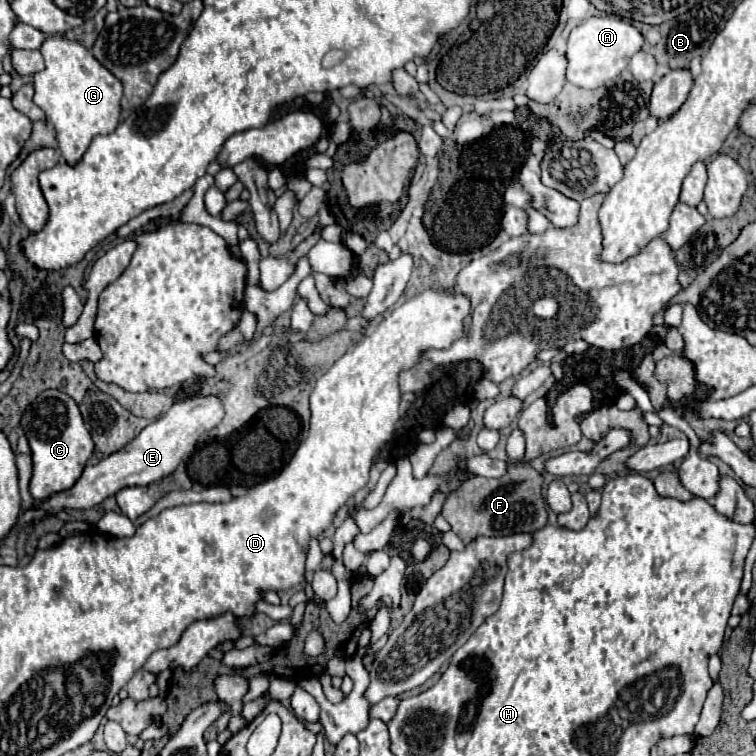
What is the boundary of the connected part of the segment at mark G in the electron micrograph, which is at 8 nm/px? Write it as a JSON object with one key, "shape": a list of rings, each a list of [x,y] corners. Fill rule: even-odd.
{"shape":[[[62,35],[48,37],[42,45],[42,57],[46,67],[34,75],[34,103],[46,113],[46,119],[56,129],[56,141],[60,147],[62,157],[68,161],[68,165],[76,165],[82,155],[86,153],[90,141],[94,135],[106,135],[112,133],[120,121],[120,99],[122,99],[122,83],[102,65],[96,61],[96,57],[90,53],[90,49],[82,47],[76,41],[68,41]]]}

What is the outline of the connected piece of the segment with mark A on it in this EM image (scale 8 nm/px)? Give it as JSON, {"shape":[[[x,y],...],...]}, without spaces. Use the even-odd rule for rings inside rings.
{"shape":[[[616,15],[590,17],[582,25],[574,27],[568,37],[566,79],[582,89],[598,89],[628,67],[630,57],[642,49],[642,43],[644,37],[630,21]]]}

